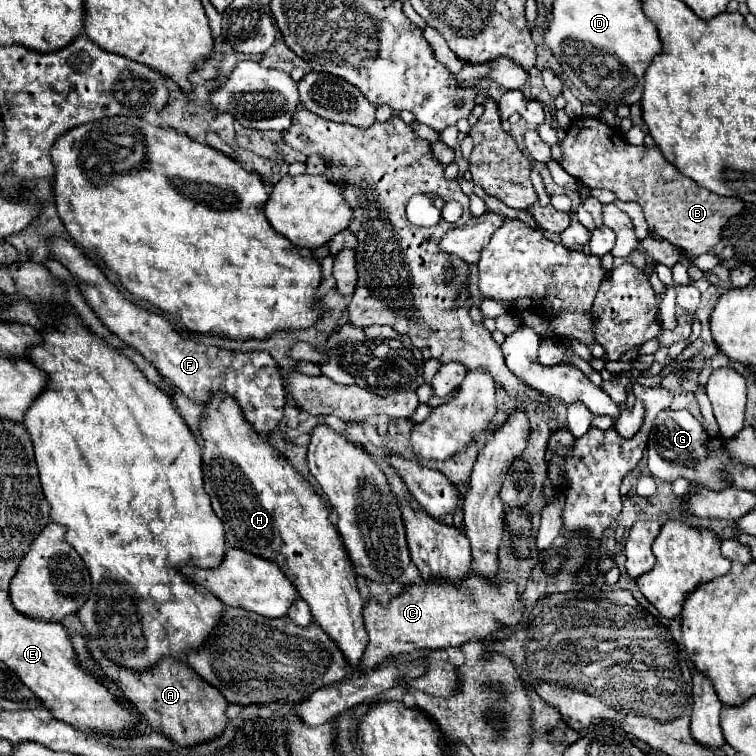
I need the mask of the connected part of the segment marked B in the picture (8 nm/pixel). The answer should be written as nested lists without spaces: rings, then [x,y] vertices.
[[[569,127],[561,145],[565,151],[561,167],[569,175],[589,189],[609,189],[621,201],[639,203],[645,211],[649,231],[667,239],[689,261],[717,245],[727,221],[745,207],[739,199],[719,197],[701,189],[693,179],[681,175],[677,167],[667,163],[657,147],[629,145],[613,127]]]

